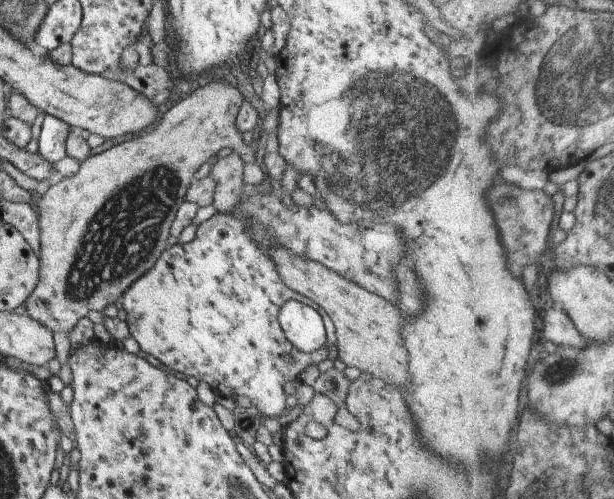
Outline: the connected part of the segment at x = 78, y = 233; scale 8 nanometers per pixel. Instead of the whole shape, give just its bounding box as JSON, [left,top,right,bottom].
[23,80,245,334]

